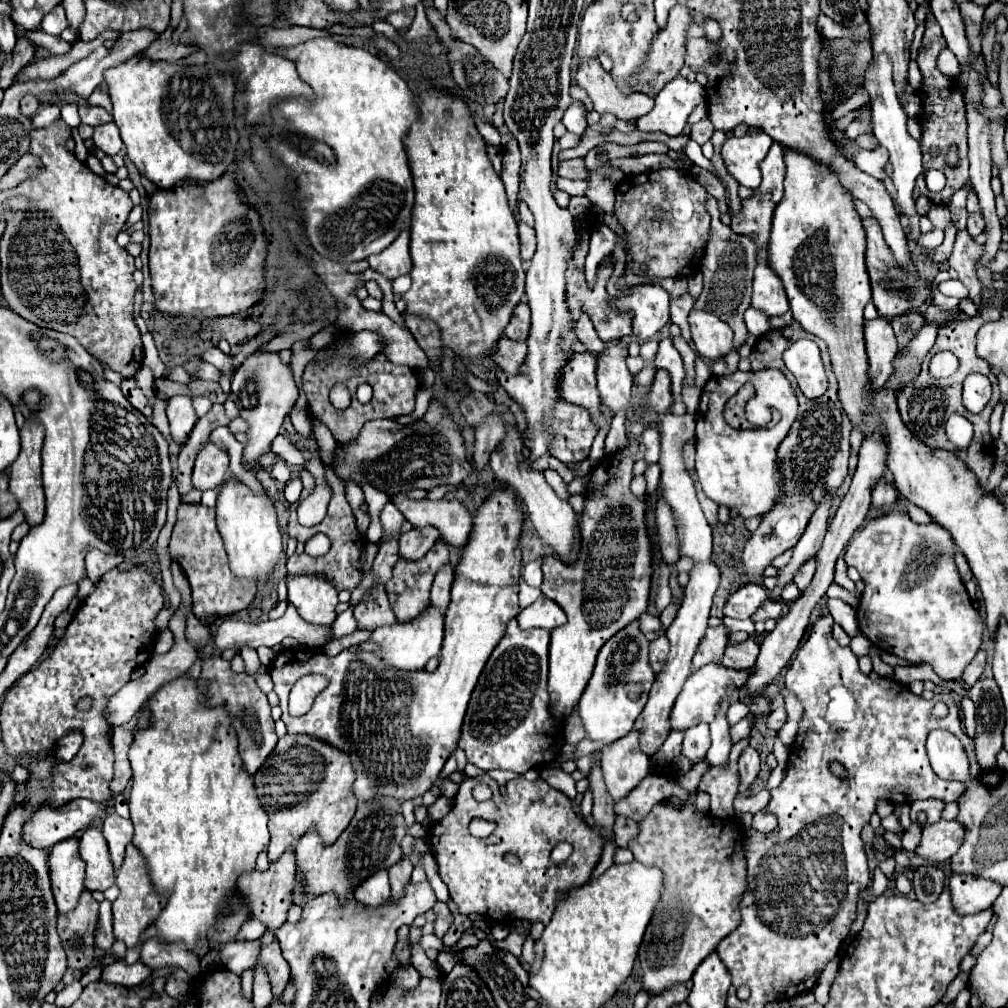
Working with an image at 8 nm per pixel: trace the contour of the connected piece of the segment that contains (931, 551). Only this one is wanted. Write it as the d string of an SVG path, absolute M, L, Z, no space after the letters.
M894 510L862 526L852 536L844 552L846 564L854 566L866 584L858 604L860 632L882 652L894 654L910 662L930 664L934 672L944 680L960 680L964 668L976 656L984 632L984 622L978 610L972 606L970 596L952 560L954 550L956 544L948 530L934 522L928 526L916 524L908 518L908 514Z

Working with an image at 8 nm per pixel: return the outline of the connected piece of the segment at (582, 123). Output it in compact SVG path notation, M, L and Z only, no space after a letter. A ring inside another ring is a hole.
M572 102L574 106L570 106L570 110L564 112L564 118L562 118L562 124L566 126L566 130L574 132L574 134L582 134L586 130L586 110L584 110L584 104L582 102Z

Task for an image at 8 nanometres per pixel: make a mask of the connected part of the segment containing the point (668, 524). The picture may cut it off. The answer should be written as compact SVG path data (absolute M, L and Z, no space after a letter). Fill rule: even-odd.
M659 499L656 503L655 515L661 554L666 562L674 565L680 559L678 537L676 536L676 521L668 504L662 499Z

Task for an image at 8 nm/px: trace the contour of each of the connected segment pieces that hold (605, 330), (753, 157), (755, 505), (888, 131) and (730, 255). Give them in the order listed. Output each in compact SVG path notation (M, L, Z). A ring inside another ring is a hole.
M570 262L568 266L568 306L570 312L574 316L574 320L578 320L580 316L580 308L584 312L588 312L600 340L608 342L612 338L624 338L628 334L632 334L632 314L618 314L612 306L610 306L610 296L606 292L606 280L612 274L612 266L600 266L598 268L598 280L594 284L594 288L586 286L584 274L574 270L574 264Z
M744 134L742 138L728 138L722 146L722 158L728 172L741 186L757 189L760 186L760 162L766 158L772 146L768 134Z
M736 370L730 376L714 376L702 392L700 406L696 412L696 472L704 494L714 500L718 506L726 506L738 512L742 518L762 516L766 514L776 498L780 496L780 470L776 464L776 448L786 438L796 414L798 400L796 394L782 374L780 392L784 394L774 402L776 408L782 408L782 418L774 428L758 428L758 430L734 430L722 418L722 408L744 384L754 382L754 372Z
M880 54L878 58L874 58L870 62L870 68L866 72L866 90L870 92L872 98L872 126L874 126L874 136L878 140L880 146L884 146L890 154L890 164L892 164L892 182L896 188L896 204L900 206L902 216L908 218L910 222L910 232L908 238L920 238L920 214L916 212L916 204L912 198L912 190L914 190L914 182L918 178L918 174L922 174L922 154L920 154L920 144L908 134L906 130L906 112L902 110L896 90L894 90L894 82L892 82L892 64L890 60Z
M720 220L718 226L714 230L714 222L712 222L712 234L706 246L706 254L702 260L702 276L704 276L704 290L700 294L700 298L696 300L694 308L698 310L706 310L712 312L714 316L722 318L724 322L730 324L730 328L734 330L734 342L736 348L744 344L748 330L744 326L742 314L744 310L750 306L750 296L752 296L752 278L754 278L754 268L756 268L756 258L758 258L758 244L754 242L752 236L744 236L744 234L736 234L730 226L720 228Z

